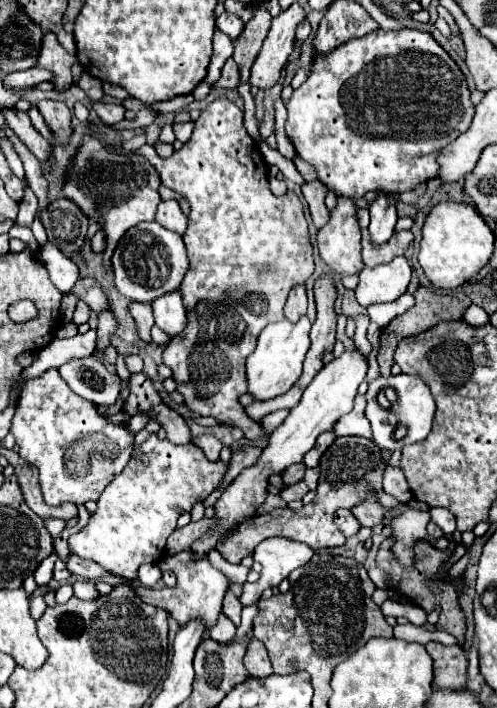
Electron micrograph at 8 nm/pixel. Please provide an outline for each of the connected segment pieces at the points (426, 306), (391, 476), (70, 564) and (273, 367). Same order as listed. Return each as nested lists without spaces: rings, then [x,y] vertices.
[[[419,287],[415,293],[415,305],[411,309],[407,309],[403,315],[395,317],[381,333],[381,349],[379,349],[379,355],[377,355],[377,361],[379,361],[379,369],[381,369],[381,375],[383,377],[389,377],[391,375],[391,365],[393,365],[393,353],[395,353],[395,347],[399,343],[399,339],[405,339],[405,337],[411,337],[411,335],[419,335],[427,329],[431,329],[435,323],[441,323],[441,321],[459,321],[465,313],[465,309],[471,305],[469,297],[465,293],[453,293],[453,295],[439,295],[435,291],[429,291],[427,287]]]
[[[382,451],[383,461],[385,461],[386,464],[385,477],[383,477],[383,489],[385,489],[389,495],[393,493],[395,497],[399,497],[399,501],[405,505],[409,499],[413,499],[413,493],[411,493],[411,489],[409,489],[409,485],[407,485],[407,479],[405,479],[405,475],[403,475],[403,471],[401,471],[401,469],[393,469],[393,467],[389,465],[391,455],[391,451]]]
[[[71,553],[69,559],[67,559],[67,569],[73,573],[73,575],[79,575],[81,579],[89,579],[89,581],[97,581],[109,573],[103,571],[103,567],[99,567],[97,563],[91,563],[87,559],[81,559],[79,555]]]
[[[303,315],[297,323],[291,323],[287,319],[269,323],[257,337],[257,347],[253,355],[247,359],[247,383],[249,383],[249,393],[259,399],[273,399],[277,395],[287,393],[299,379],[301,375],[301,365],[305,359],[305,353],[311,345],[309,339],[309,329],[311,321],[307,315]]]

